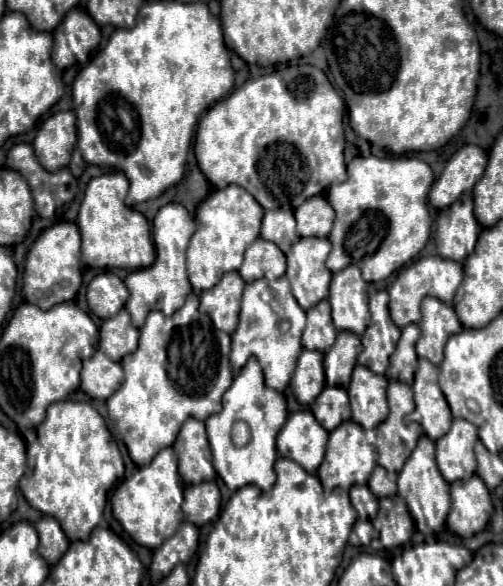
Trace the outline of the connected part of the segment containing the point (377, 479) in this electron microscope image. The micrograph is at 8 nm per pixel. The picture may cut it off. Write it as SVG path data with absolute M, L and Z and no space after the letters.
M378 465L368 481L368 487L376 497L392 497L396 495L396 473L390 473Z

